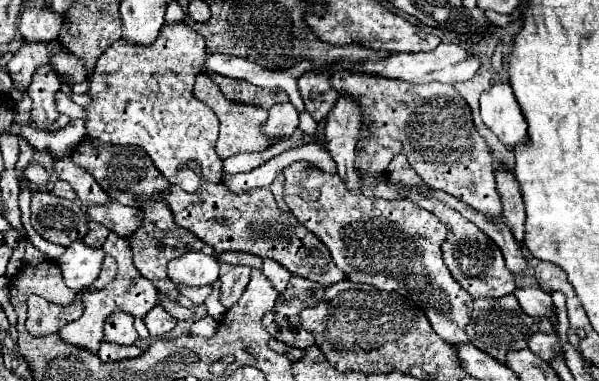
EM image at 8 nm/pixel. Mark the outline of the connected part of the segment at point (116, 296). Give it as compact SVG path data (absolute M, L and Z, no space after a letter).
M110 233L106 243L102 245L106 255L112 255L118 263L118 273L114 277L112 283L108 283L104 289L100 291L88 291L84 295L84 313L78 321L72 321L68 325L64 325L58 331L58 337L62 337L62 341L66 341L68 345L76 345L82 349L88 349L90 353L98 353L100 343L102 343L102 325L106 321L106 317L114 311L126 311L132 317L146 317L146 313L156 305L158 299L158 289L154 287L152 281L148 281L146 277L140 275L140 271L134 267L132 263L132 249L130 243L124 241L124 237L116 237L116 233Z

